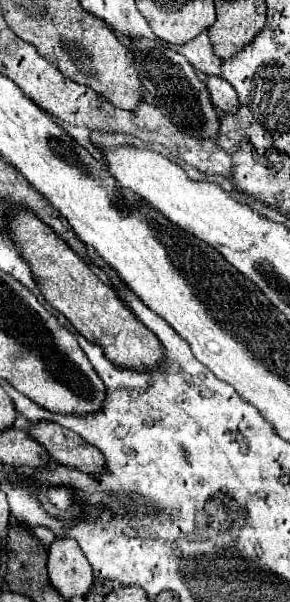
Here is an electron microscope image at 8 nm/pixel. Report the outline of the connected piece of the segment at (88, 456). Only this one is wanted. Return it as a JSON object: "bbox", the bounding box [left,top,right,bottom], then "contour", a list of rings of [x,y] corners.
{"bbox":[28,421,104,473],"contour":[[[52,421],[30,423],[28,433],[58,463],[78,467],[84,473],[100,473],[104,467],[102,453],[98,453],[98,449],[86,443],[78,433],[64,429],[58,423]]]}

